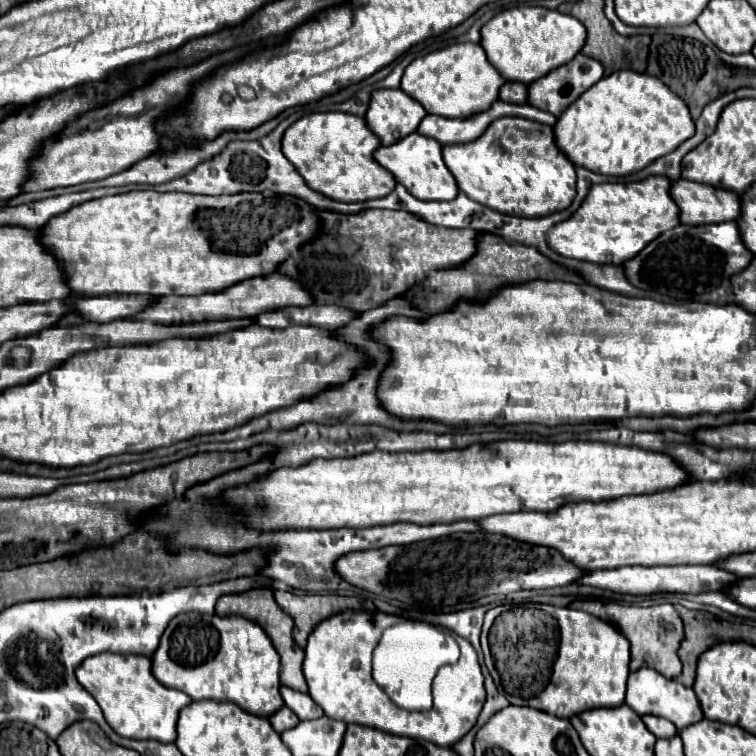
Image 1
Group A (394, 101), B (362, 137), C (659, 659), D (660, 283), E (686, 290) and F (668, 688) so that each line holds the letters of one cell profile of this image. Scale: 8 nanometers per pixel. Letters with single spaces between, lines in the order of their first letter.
A
B
C
D E
F

